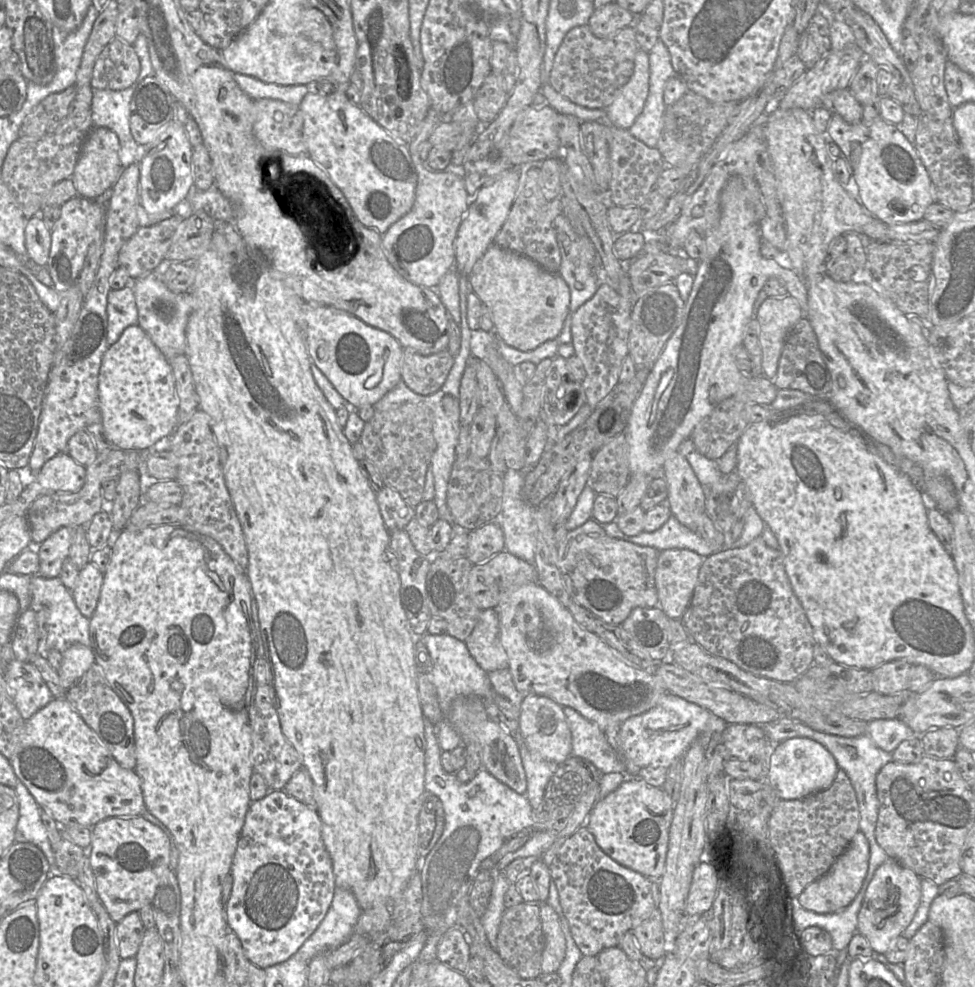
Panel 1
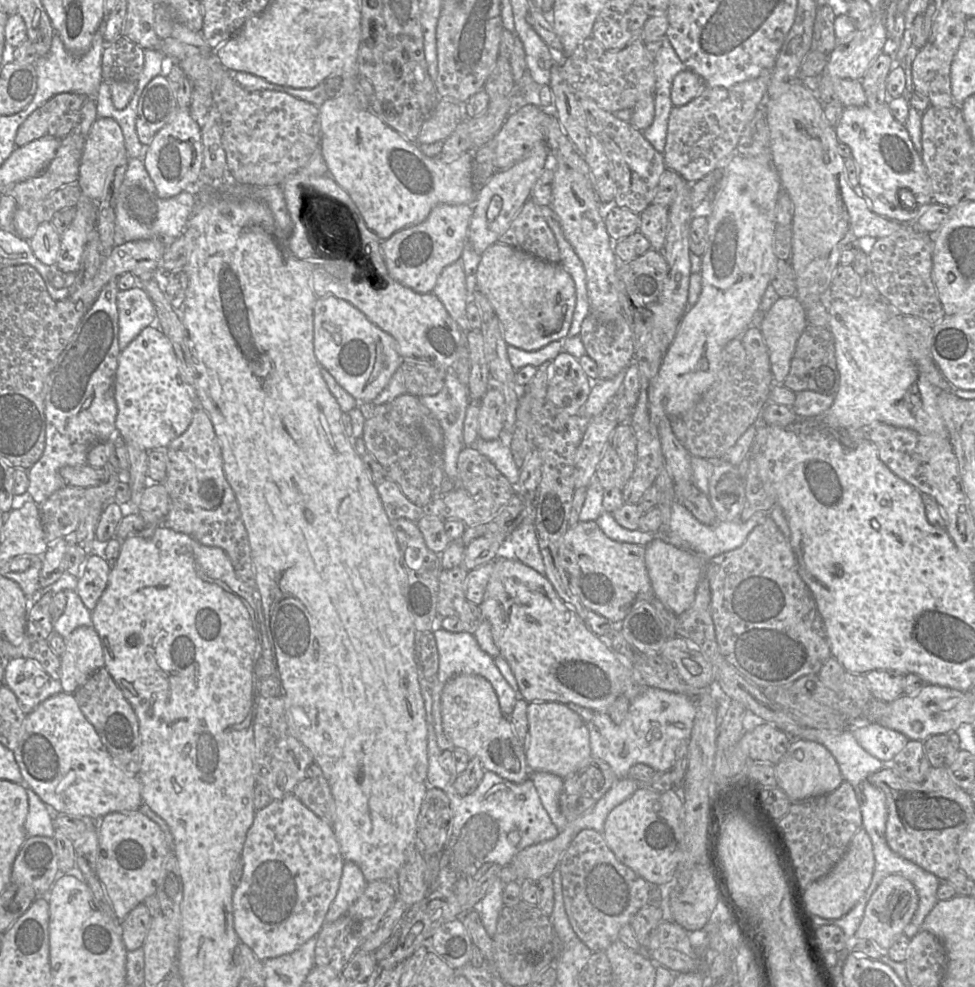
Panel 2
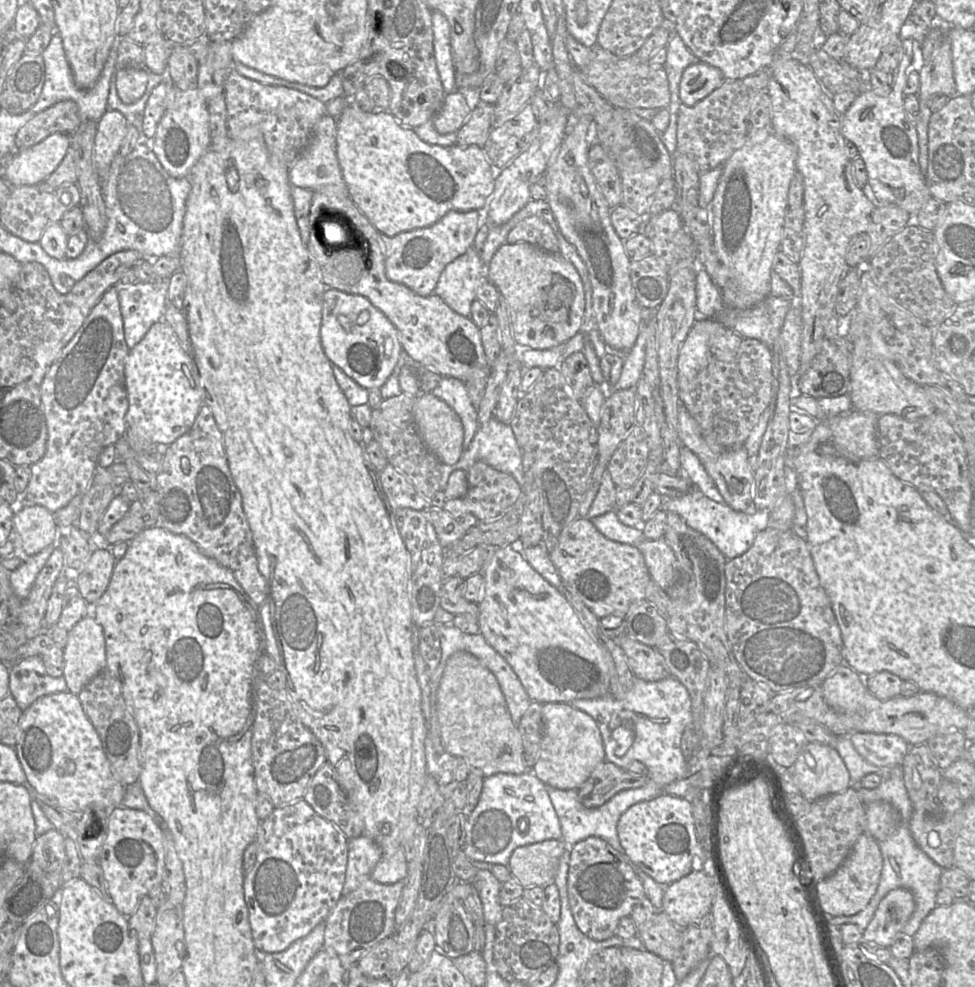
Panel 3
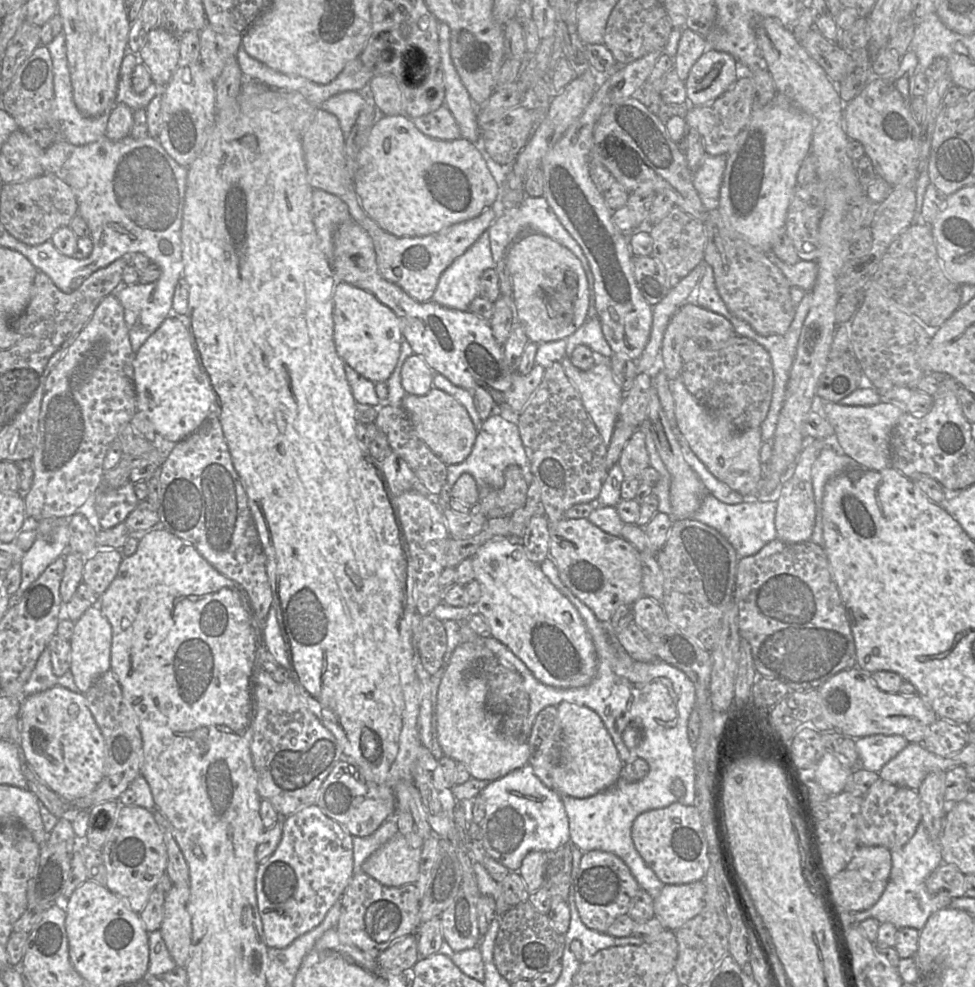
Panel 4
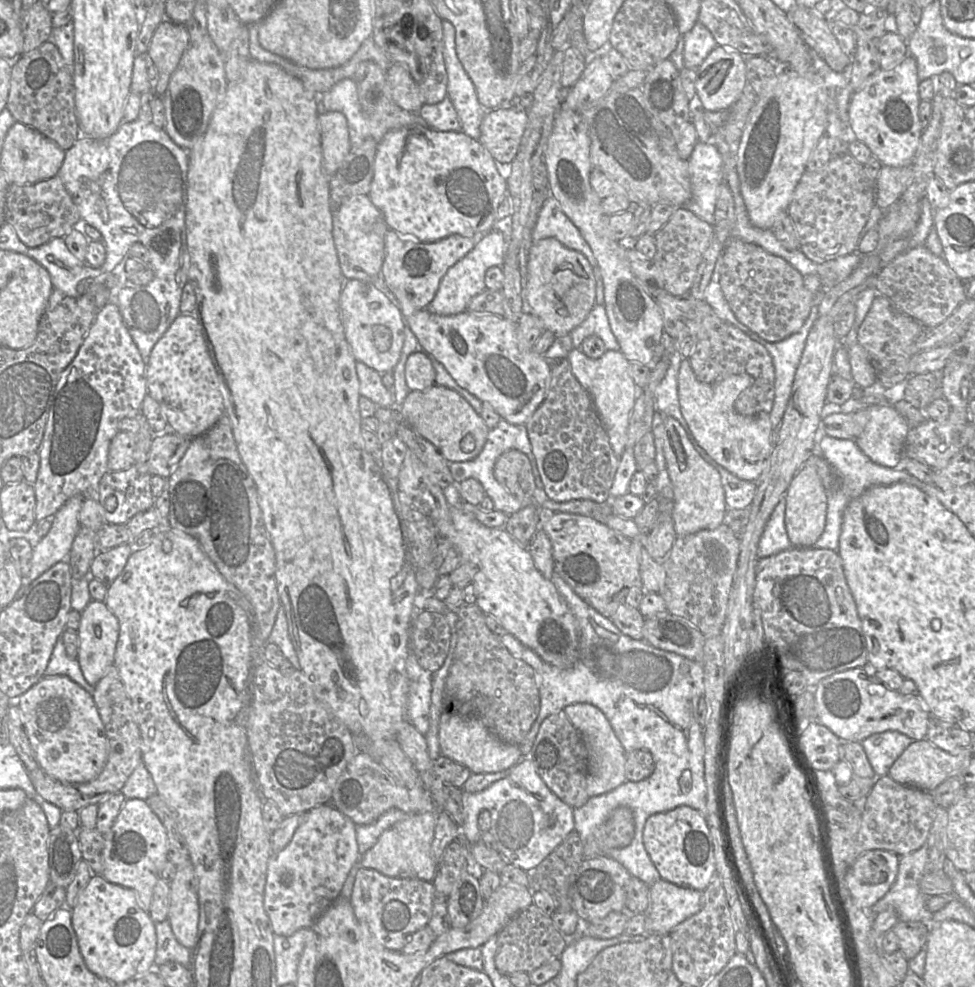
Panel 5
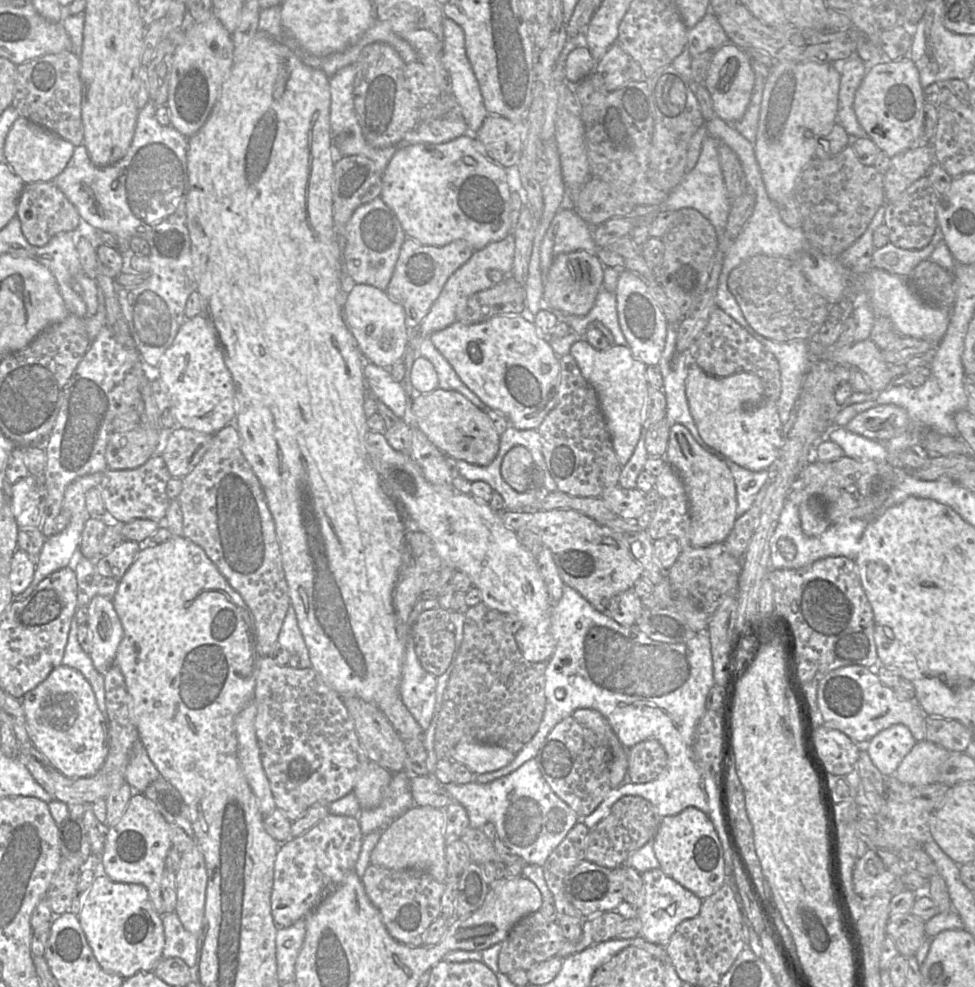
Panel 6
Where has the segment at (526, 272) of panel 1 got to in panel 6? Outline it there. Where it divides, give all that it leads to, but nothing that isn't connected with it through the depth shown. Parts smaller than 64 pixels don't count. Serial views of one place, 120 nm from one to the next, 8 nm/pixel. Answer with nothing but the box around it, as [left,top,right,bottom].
[543,250,604,316]

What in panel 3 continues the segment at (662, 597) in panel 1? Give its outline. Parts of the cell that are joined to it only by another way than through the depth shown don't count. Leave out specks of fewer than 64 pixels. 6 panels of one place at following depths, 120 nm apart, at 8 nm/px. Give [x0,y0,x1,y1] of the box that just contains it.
[629,538,689,600]

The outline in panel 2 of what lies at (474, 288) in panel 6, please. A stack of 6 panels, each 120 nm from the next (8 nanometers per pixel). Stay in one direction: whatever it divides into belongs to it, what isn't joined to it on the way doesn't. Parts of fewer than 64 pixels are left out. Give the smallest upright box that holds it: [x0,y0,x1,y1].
[432,261,470,331]

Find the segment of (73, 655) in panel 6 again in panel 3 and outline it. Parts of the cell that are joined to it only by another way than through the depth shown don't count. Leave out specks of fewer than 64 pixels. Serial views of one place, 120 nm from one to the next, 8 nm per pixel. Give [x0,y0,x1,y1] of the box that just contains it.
[9,656,67,711]

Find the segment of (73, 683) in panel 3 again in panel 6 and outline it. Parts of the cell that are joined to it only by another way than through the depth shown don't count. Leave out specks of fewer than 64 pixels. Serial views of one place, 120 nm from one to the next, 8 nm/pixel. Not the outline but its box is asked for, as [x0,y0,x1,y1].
[87,595,124,674]

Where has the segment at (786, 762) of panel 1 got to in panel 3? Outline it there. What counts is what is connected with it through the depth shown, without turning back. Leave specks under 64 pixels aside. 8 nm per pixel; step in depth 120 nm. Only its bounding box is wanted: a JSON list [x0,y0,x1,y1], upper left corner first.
[788,742,851,802]

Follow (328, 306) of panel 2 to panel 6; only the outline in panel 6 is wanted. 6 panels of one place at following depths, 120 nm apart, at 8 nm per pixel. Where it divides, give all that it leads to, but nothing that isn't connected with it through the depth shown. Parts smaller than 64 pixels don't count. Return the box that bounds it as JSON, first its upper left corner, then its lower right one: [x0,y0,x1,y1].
[342,283,410,368]

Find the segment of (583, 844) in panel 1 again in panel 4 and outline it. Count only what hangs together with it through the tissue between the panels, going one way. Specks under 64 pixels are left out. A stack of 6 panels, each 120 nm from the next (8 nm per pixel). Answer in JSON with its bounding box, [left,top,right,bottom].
[574,850,640,933]

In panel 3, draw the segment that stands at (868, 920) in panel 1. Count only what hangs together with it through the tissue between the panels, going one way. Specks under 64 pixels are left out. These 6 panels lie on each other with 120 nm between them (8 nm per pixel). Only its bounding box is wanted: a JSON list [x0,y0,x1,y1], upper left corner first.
[863,888,915,947]

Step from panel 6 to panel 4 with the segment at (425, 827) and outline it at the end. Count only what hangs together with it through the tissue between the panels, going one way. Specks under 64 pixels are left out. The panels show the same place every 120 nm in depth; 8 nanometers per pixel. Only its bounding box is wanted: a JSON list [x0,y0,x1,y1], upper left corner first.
[361,833,424,887]

